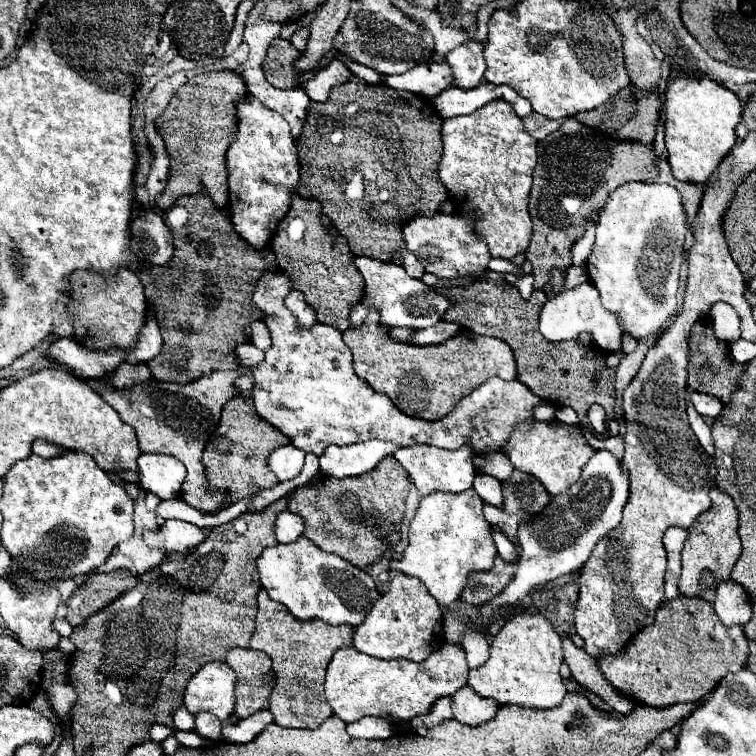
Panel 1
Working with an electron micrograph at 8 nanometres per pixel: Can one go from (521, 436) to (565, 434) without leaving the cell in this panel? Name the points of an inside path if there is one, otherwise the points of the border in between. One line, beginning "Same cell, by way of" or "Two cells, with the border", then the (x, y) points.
Same cell, by way of (543, 434)

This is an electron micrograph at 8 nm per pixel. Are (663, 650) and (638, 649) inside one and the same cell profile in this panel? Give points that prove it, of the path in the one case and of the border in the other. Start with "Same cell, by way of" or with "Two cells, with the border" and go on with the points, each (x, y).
Same cell, by way of (650, 645)

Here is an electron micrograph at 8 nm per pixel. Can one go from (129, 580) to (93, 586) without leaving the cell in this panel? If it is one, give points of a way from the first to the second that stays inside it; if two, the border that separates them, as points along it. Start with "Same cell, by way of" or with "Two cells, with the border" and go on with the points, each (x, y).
Same cell, by way of (111, 583)

